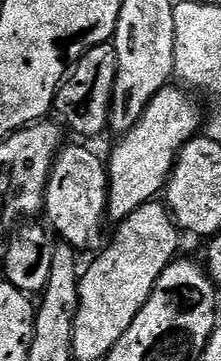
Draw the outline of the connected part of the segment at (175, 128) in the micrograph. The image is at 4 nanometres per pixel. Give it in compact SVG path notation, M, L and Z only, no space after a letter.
M169 85L162 88L150 101L146 113L142 113L138 125L134 125L134 129L123 132L121 139L124 140L113 149L112 156L107 156L108 209L106 215L109 220L121 221L130 217L130 213L134 213L134 209L153 202L159 196L156 194L159 191L161 194L167 188L168 179L172 176L172 166L176 164L177 155L199 132L196 130L199 127L201 130L202 127L202 119L200 123L200 107L187 94L191 95L180 85Z

